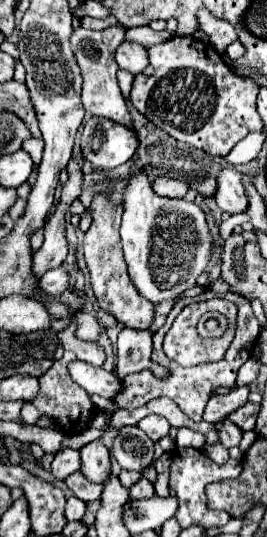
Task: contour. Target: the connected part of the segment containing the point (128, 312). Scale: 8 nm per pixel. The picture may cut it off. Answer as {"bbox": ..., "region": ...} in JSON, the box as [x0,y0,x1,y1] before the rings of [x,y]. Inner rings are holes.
{"bbox":[84,195,156,329],"region":[[[96,195],[92,201],[92,225],[86,231],[84,237],[84,257],[90,269],[90,283],[94,289],[94,295],[98,299],[98,305],[102,311],[114,315],[118,323],[130,329],[148,329],[154,321],[154,311],[156,303],[146,301],[136,293],[136,287],[132,287],[132,279],[128,277],[126,261],[122,255],[122,245],[120,245],[120,219],[122,219],[122,207],[110,205],[106,195]]]}

